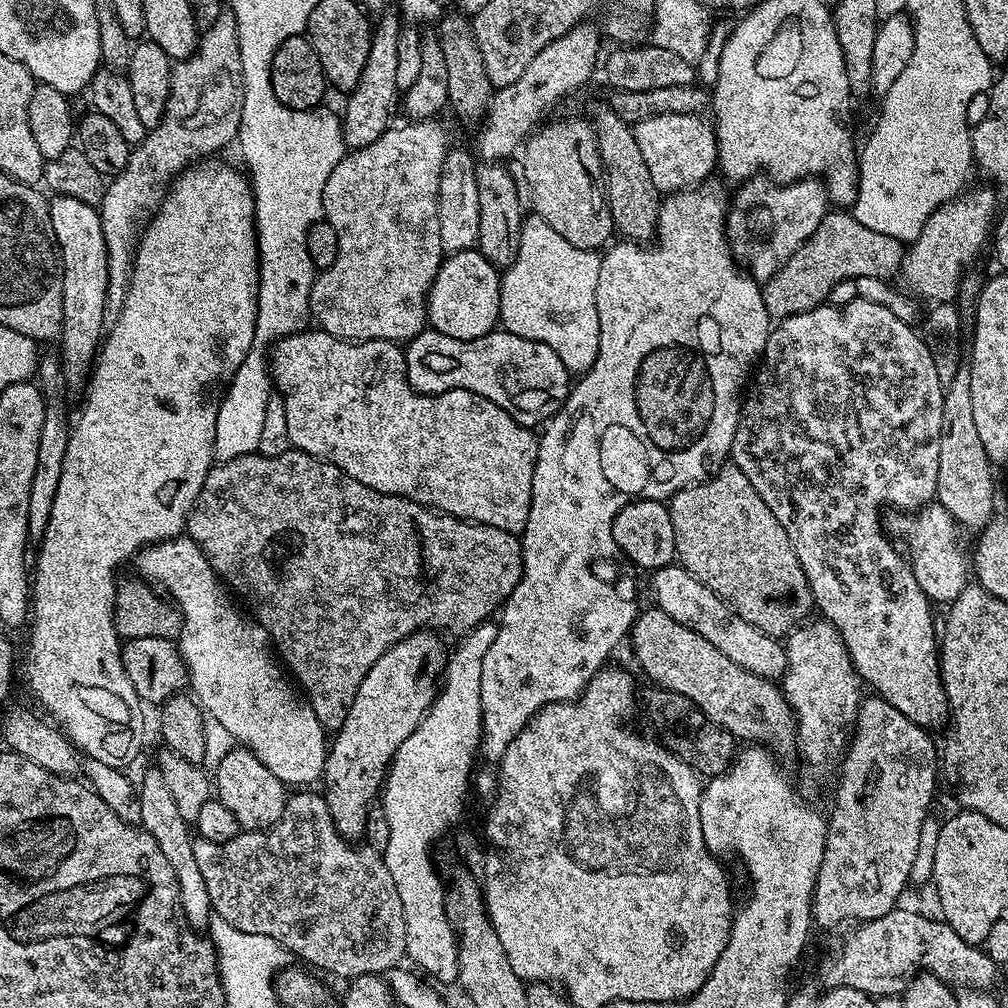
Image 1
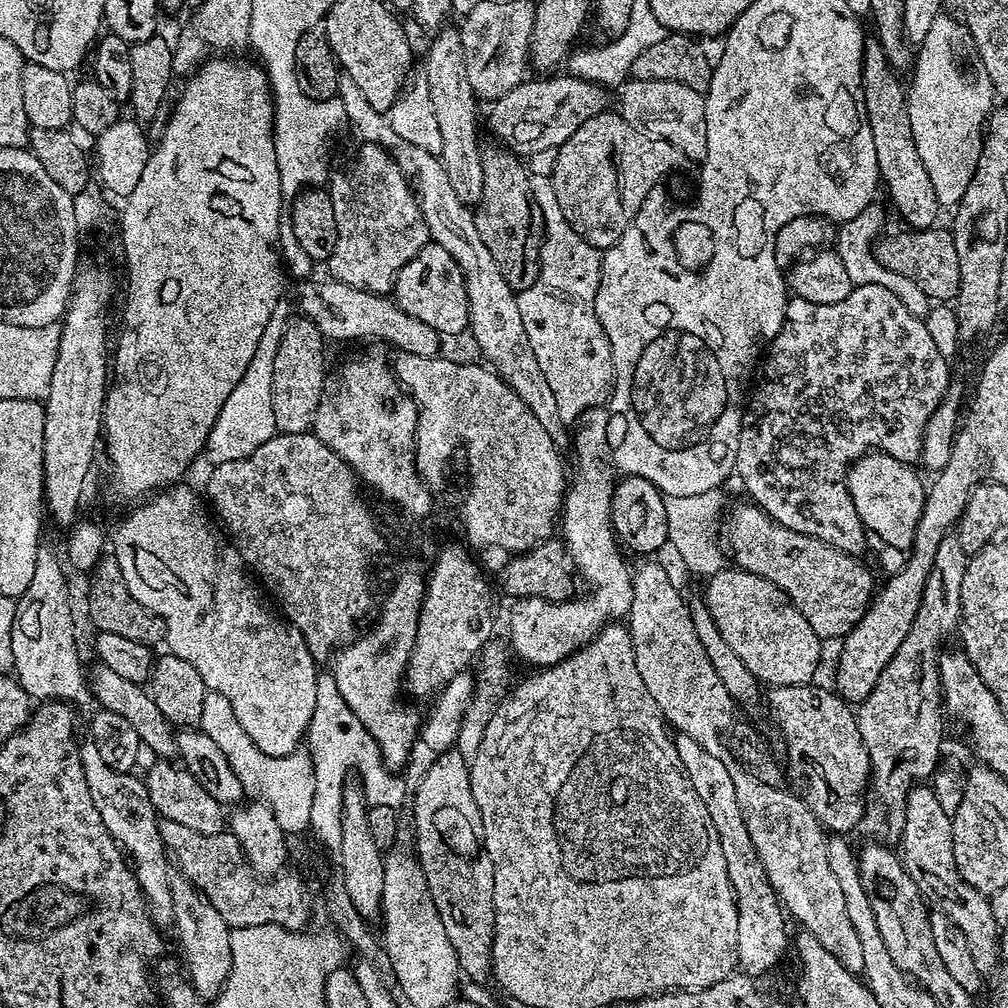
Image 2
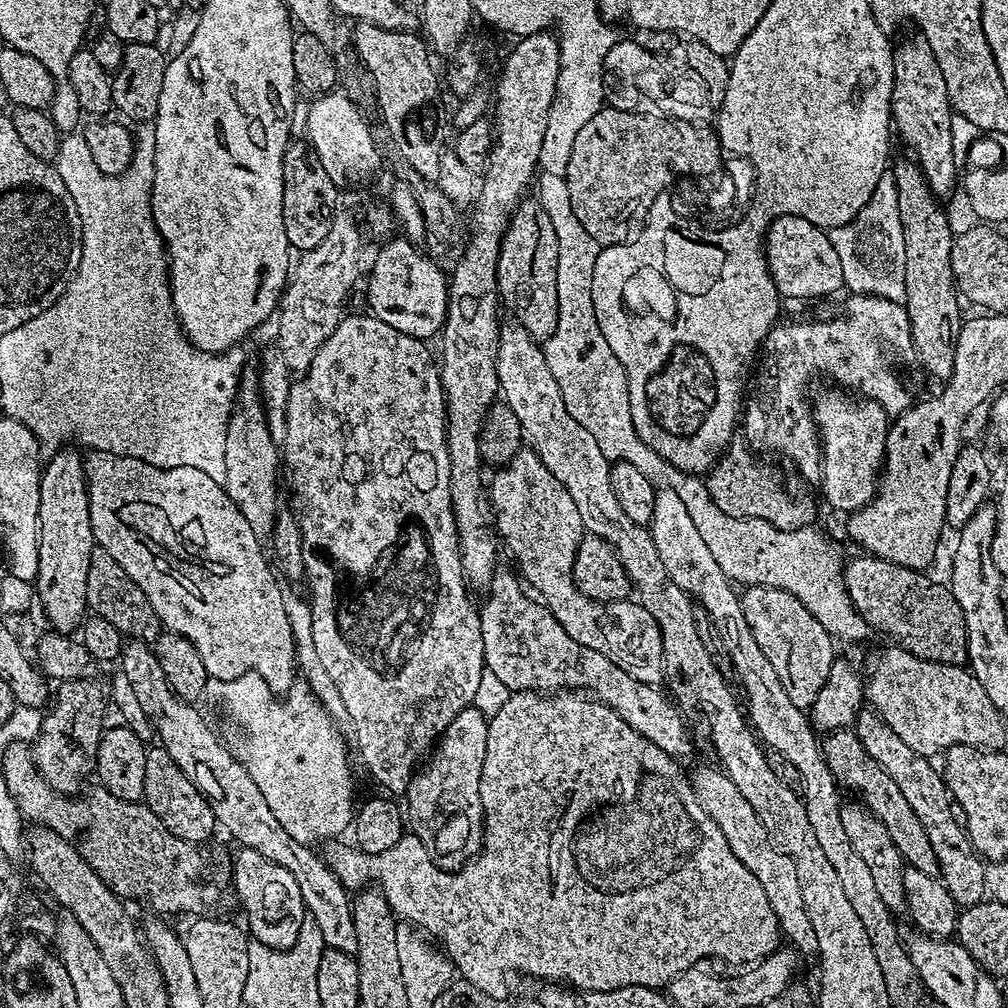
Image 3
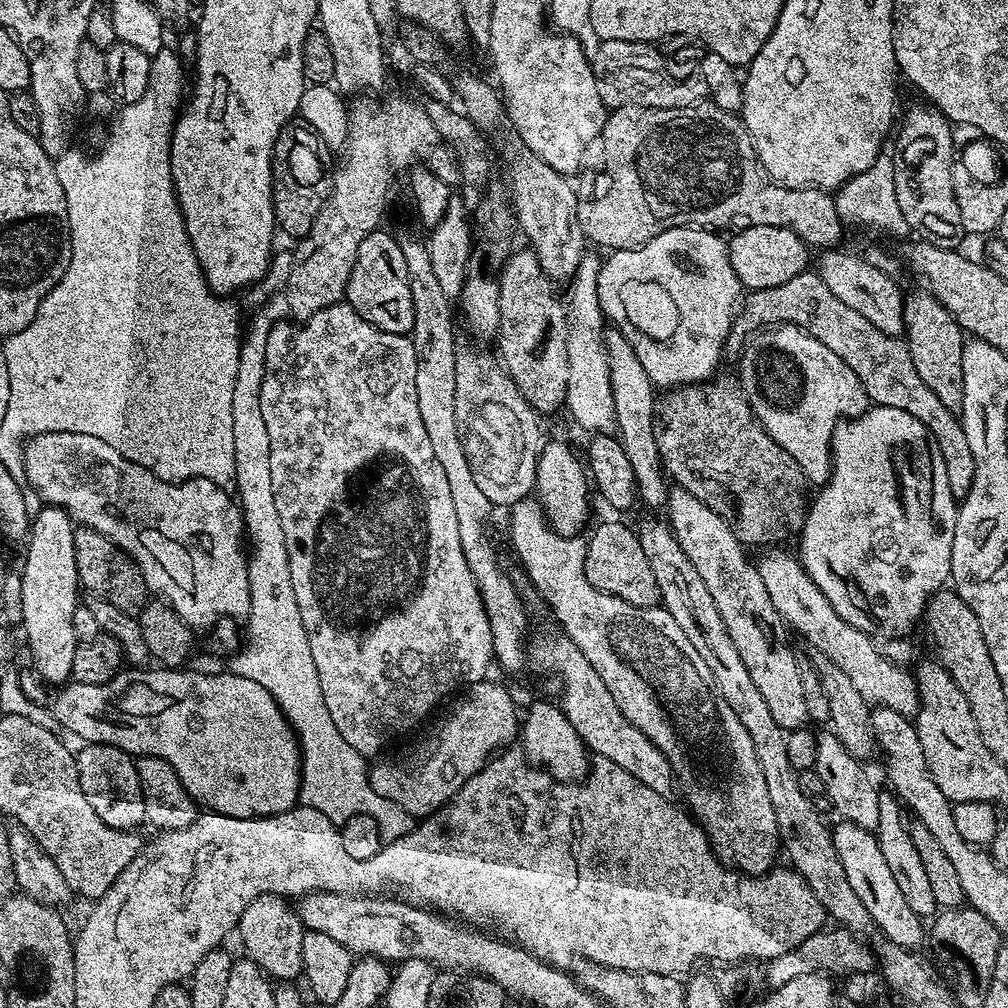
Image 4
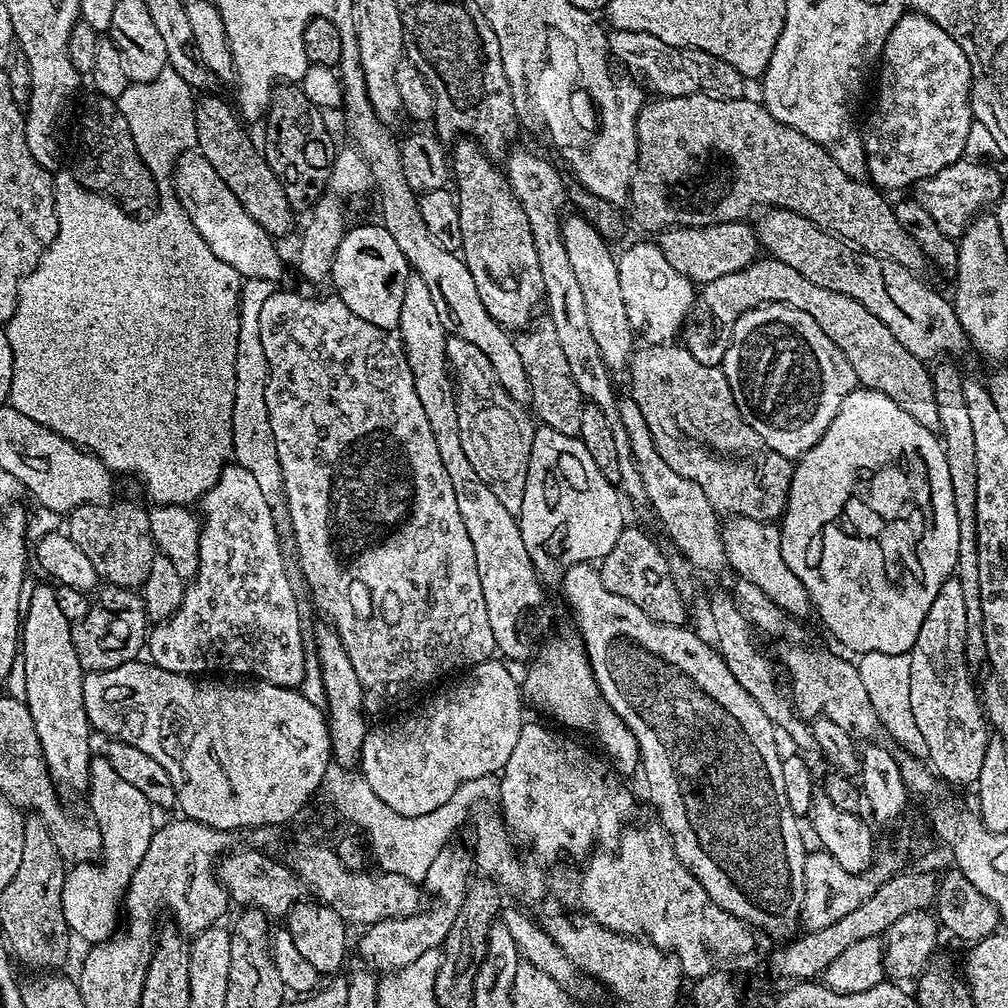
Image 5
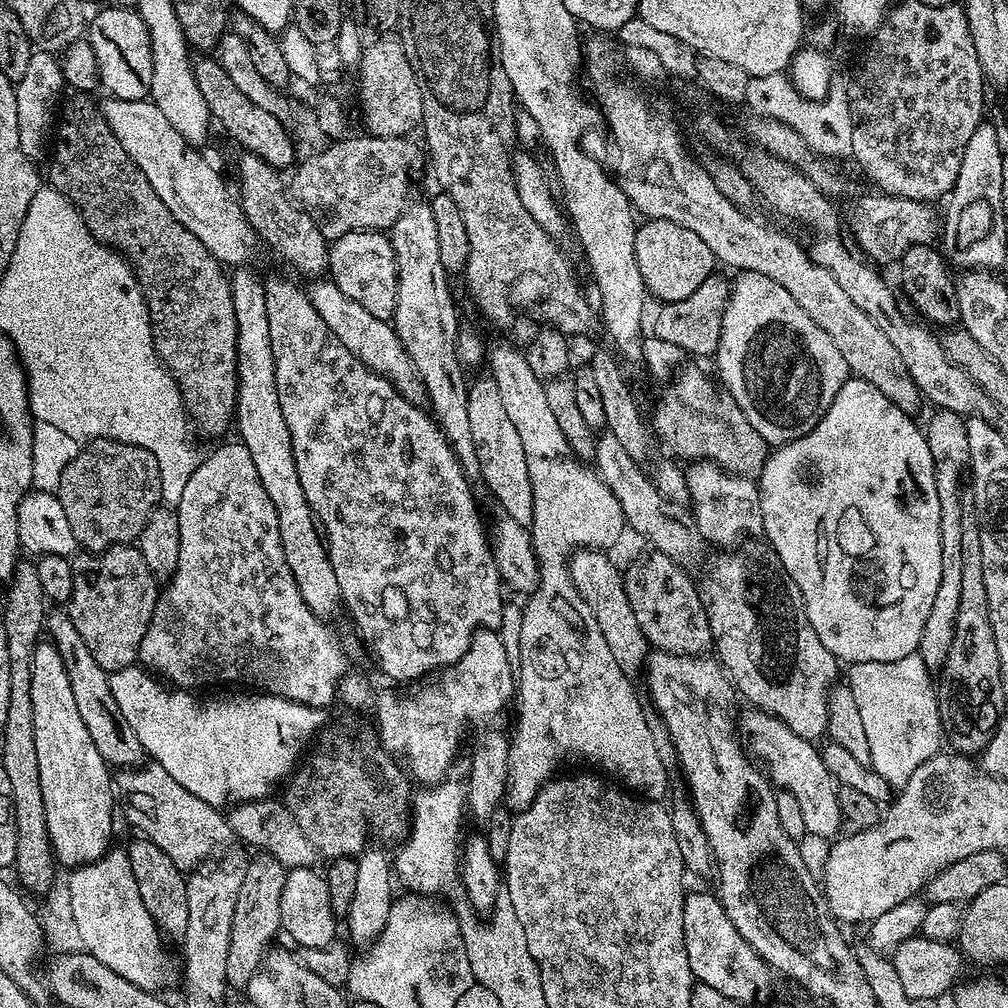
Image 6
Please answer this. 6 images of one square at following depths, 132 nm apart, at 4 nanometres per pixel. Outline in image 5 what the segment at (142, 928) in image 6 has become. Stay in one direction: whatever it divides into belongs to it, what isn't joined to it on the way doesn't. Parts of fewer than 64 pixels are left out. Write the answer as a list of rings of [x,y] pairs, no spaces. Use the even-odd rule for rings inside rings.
[[[101,756],[93,757],[90,766],[90,782],[86,800],[90,802],[90,814],[93,816],[100,830],[102,853],[98,861],[75,863],[64,876],[62,890],[63,914],[69,931],[82,936],[91,945],[106,941],[115,935],[118,924],[118,914],[123,905],[125,893],[128,891],[130,878],[134,870],[138,868],[142,858],[146,856],[149,849],[150,839],[156,829],[154,822],[155,809],[144,794],[139,793],[130,782],[125,781],[119,774],[115,773],[114,766]]]

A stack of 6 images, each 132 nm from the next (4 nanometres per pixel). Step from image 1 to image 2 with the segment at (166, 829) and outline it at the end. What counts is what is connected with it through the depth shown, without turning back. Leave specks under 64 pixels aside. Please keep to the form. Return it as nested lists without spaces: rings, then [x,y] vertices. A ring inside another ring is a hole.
[[[179,874],[169,879],[170,898],[174,906],[174,933],[180,939],[180,952],[188,963],[187,975],[190,977],[192,987],[205,1002],[211,1002],[219,996],[224,989],[224,983],[232,969],[232,955],[230,954],[230,938],[228,923],[210,906],[204,893],[198,891],[193,885]]]

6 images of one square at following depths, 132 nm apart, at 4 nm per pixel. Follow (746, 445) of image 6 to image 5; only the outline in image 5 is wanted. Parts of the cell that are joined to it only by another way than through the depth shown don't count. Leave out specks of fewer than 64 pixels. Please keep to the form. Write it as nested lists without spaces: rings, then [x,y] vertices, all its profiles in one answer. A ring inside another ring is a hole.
[[[648,342],[643,346],[645,348],[637,347],[629,358],[626,376],[632,379],[630,399],[638,402],[638,410],[642,410],[642,400],[658,400],[658,436],[662,436],[660,442],[654,442],[654,446],[658,446],[658,454],[662,454],[667,464],[673,470],[678,470],[682,478],[690,478],[690,482],[702,486],[702,494],[710,498],[717,513],[727,514],[729,517],[745,516],[751,520],[779,521],[788,504],[786,484],[780,480],[780,464],[786,463],[782,462],[782,458],[770,454],[766,456],[762,468],[748,468],[748,464],[740,464],[738,468],[736,464],[718,460],[696,446],[682,444],[674,436],[674,412],[680,412],[680,408],[684,408],[684,400],[696,402],[696,398],[702,398],[702,402],[708,402],[712,398],[731,398],[723,367],[702,366],[702,362],[698,362],[698,358],[694,358],[688,348],[676,342]]]

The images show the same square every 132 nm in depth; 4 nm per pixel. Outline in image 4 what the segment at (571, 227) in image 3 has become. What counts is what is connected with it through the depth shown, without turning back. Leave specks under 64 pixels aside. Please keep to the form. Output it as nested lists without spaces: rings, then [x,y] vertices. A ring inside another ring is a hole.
[[[585,255],[578,266],[575,276],[570,281],[572,287],[572,304],[567,307],[568,313],[568,357],[570,358],[570,382],[568,383],[567,411],[572,411],[572,416],[584,428],[592,430],[608,430],[616,423],[614,398],[611,396],[610,366],[607,364],[607,348],[604,345],[606,331],[606,317],[600,309],[598,298],[598,278],[600,277],[601,257]]]

